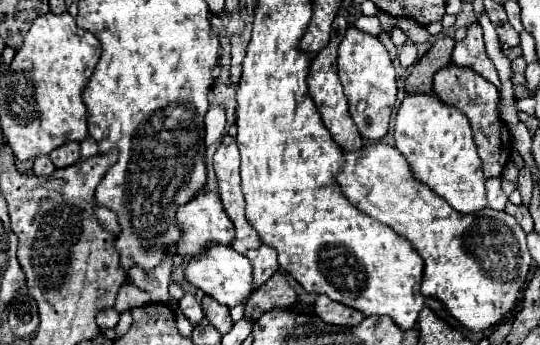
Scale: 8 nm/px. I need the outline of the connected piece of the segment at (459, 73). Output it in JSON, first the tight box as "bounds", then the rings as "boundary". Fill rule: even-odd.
{"bounds":[433,63,511,177],"boundary":[[[449,63],[447,67],[439,69],[435,73],[433,79],[433,89],[435,95],[439,95],[441,101],[455,105],[461,113],[467,115],[471,129],[473,129],[473,137],[475,137],[475,145],[483,163],[483,173],[485,177],[501,177],[503,167],[507,165],[509,157],[511,157],[511,133],[505,127],[505,123],[501,121],[499,113],[497,113],[497,105],[499,105],[499,89],[489,83],[487,79],[483,79],[479,73],[475,73],[469,67],[459,67],[455,63]]]}

